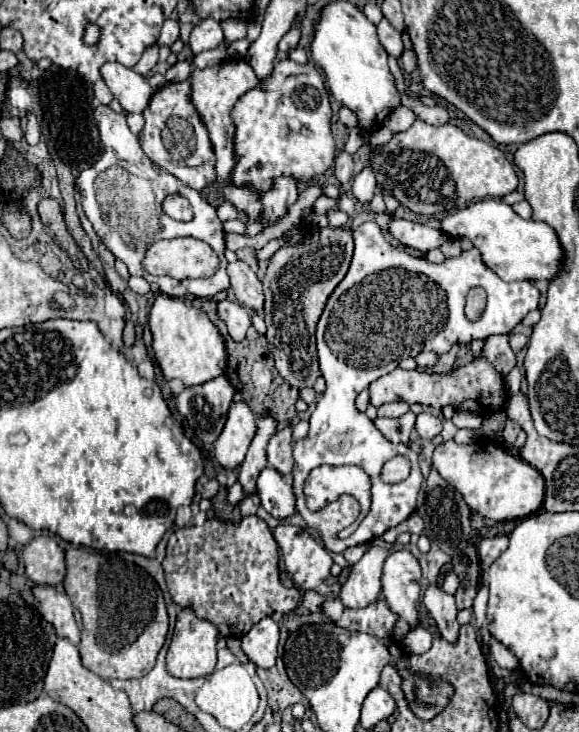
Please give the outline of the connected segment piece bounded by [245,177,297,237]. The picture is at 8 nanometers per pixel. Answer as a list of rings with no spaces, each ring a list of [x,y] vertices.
[[[277,177],[277,181],[273,181],[273,189],[265,191],[261,201],[263,201],[265,217],[261,221],[247,223],[245,235],[248,237],[258,235],[265,227],[275,223],[297,201],[297,181],[295,181],[295,177]]]

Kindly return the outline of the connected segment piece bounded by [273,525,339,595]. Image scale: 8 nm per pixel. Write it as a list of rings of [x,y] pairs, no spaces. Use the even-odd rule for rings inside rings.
[[[279,525],[275,531],[273,531],[279,547],[283,549],[283,561],[285,561],[285,567],[287,571],[291,573],[293,581],[309,591],[317,591],[317,593],[323,593],[323,595],[329,595],[329,593],[339,593],[339,583],[335,577],[331,577],[331,565],[333,565],[333,559],[329,555],[329,551],[317,543],[305,529],[299,529],[299,527],[293,527],[293,525]]]

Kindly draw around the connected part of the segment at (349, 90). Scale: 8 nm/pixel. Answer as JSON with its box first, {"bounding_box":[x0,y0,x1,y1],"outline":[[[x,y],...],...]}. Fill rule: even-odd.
{"bounding_box":[311,1,401,131],"outline":[[[337,1],[323,9],[321,19],[315,25],[311,55],[325,71],[331,95],[357,115],[363,131],[375,131],[381,127],[387,115],[401,105],[399,91],[395,89],[395,81],[387,65],[387,53],[377,39],[377,27],[355,5]]]}

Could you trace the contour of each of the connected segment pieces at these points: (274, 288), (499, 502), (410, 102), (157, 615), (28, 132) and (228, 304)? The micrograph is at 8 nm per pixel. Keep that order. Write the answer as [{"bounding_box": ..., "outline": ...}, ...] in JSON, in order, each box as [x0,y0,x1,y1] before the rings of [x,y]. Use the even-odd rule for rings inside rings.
[{"bounding_box":[263,229,353,389],"outline":[[[317,229],[311,233],[311,237],[295,247],[281,247],[267,265],[267,273],[263,279],[263,291],[265,291],[265,323],[267,323],[267,341],[273,347],[275,357],[275,369],[279,375],[297,389],[313,387],[315,379],[321,375],[319,361],[317,361],[317,347],[315,347],[315,327],[317,321],[325,309],[325,301],[331,297],[333,289],[343,281],[345,273],[349,271],[353,257],[353,235],[349,229]]]},{"bounding_box":[433,439,545,521],"outline":[[[453,439],[443,441],[439,447],[435,447],[433,467],[463,495],[471,513],[491,521],[523,519],[541,507],[545,499],[545,479],[537,469],[533,469],[533,465],[521,461],[521,457],[513,453],[511,447],[513,445],[507,441],[495,443],[489,439],[481,439],[469,445],[459,445]]]},{"bounding_box":[401,95,449,125],"outline":[[[405,95],[401,99],[401,103],[405,107],[409,107],[415,113],[417,119],[421,119],[421,121],[425,121],[429,125],[445,125],[449,121],[449,115],[447,115],[447,111],[443,107],[427,107],[421,99],[417,99],[413,95]]]},{"bounding_box":[63,543,169,681],"outline":[[[165,543],[157,547],[155,559],[147,559],[133,553],[111,553],[101,565],[101,571],[99,553],[91,553],[85,549],[69,549],[65,555],[67,575],[63,585],[79,615],[81,661],[89,671],[97,673],[105,681],[143,677],[145,673],[149,673],[149,669],[153,669],[153,661],[157,659],[157,653],[165,643],[169,625],[159,585],[163,575],[163,559]]]},{"bounding_box":[21,113,41,145],"outline":[[[33,113],[25,115],[21,119],[21,127],[23,127],[23,133],[25,133],[25,139],[29,145],[37,145],[39,143],[39,137],[41,137],[41,127],[39,127],[39,121]]]},{"bounding_box":[219,299,251,341],"outline":[[[229,299],[219,301],[219,317],[221,317],[221,321],[225,321],[227,331],[235,341],[243,339],[247,329],[251,327],[251,317],[247,315],[245,307],[241,307],[239,303],[233,303]]]}]

